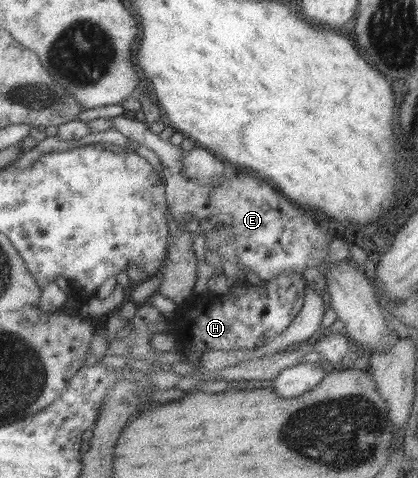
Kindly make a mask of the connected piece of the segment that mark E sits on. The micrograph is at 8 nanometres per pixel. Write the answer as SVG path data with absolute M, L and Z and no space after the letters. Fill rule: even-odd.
M120 115L111 117L110 121L112 129L118 131L129 141L136 141L136 145L152 150L158 156L162 166L161 177L164 178L165 205L170 209L174 221L174 218L180 214L192 214L191 227L196 232L199 252L201 250L215 250L220 259L236 262L240 269L250 269L262 281L270 280L282 272L303 273L306 268L320 265L320 262L328 257L328 244L331 238L326 231L316 225L316 221L311 215L313 211L293 204L267 182L250 177L248 174L245 175L236 169L236 176L233 179L225 179L223 183L212 188L200 186L197 182L188 180L181 175L183 150L179 146L171 145L168 140L160 139L156 133L150 131L144 122L127 119ZM216 223L222 223L220 230L215 230Z

